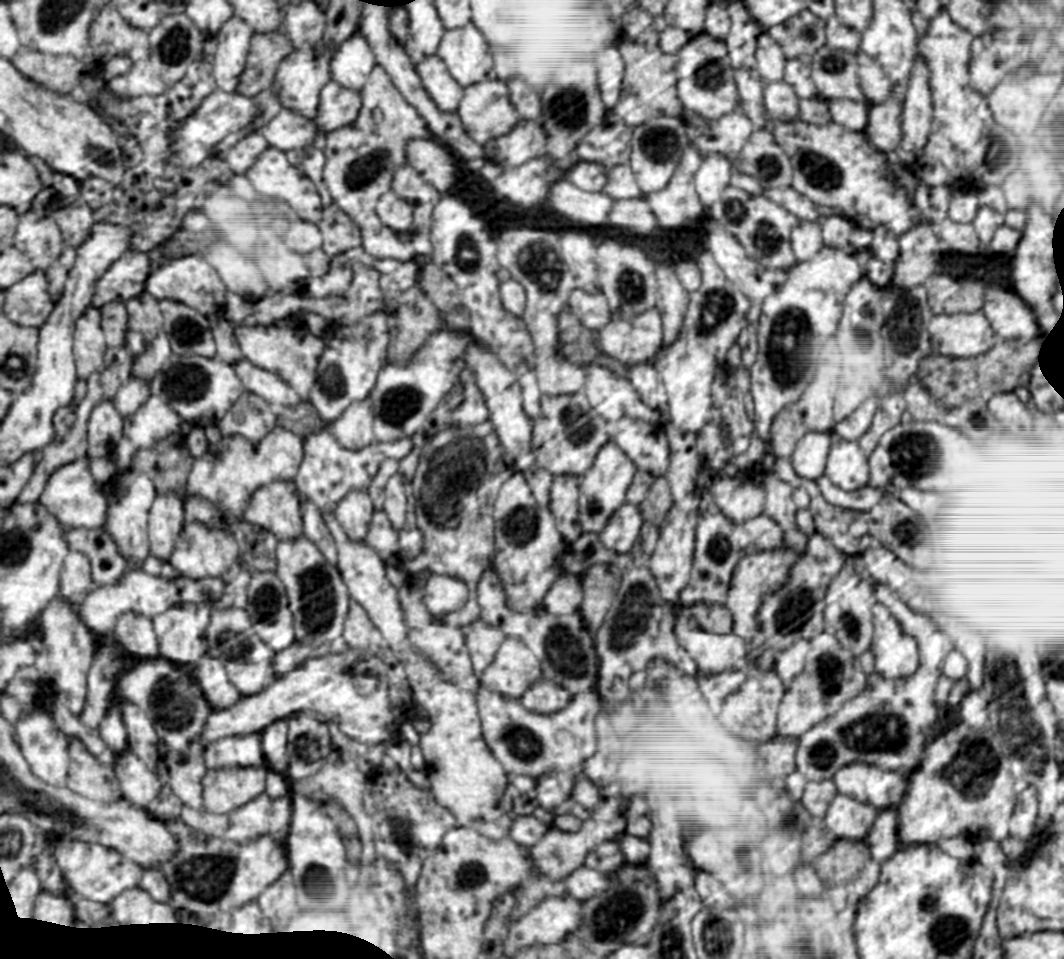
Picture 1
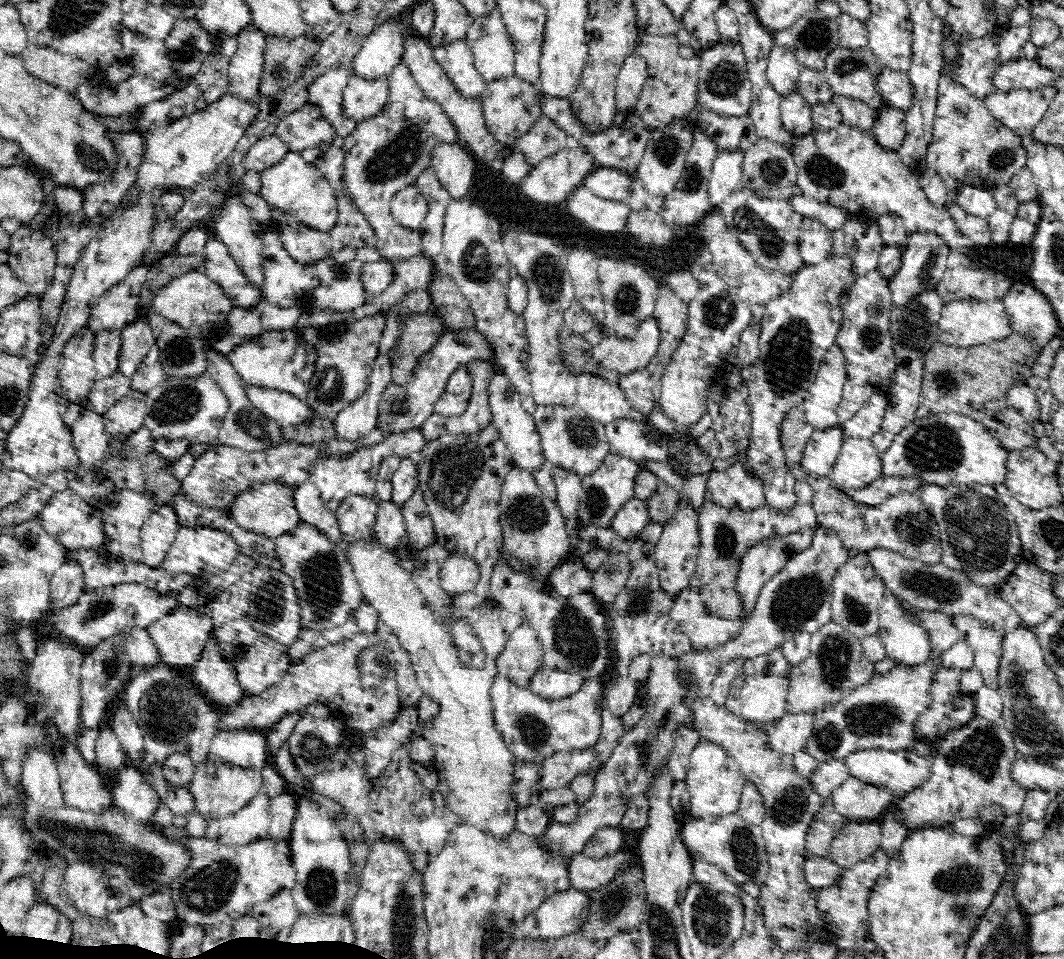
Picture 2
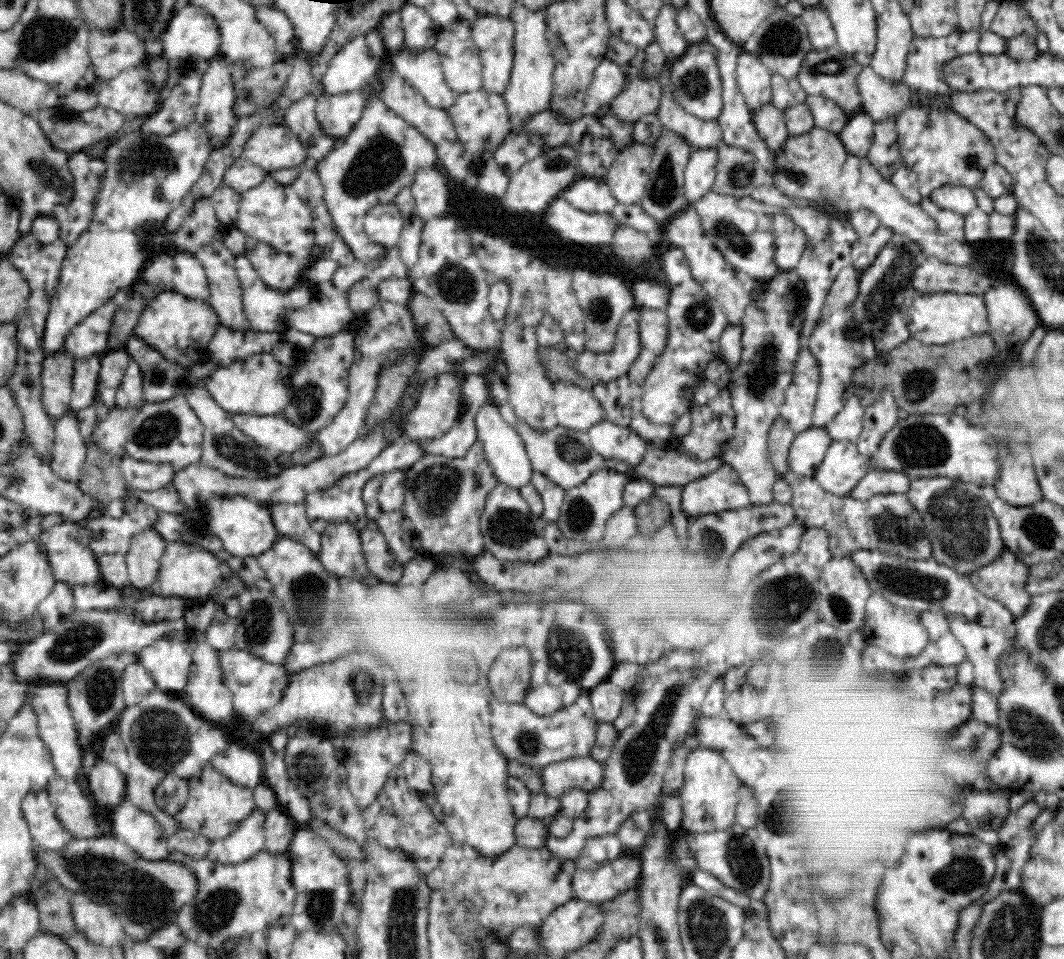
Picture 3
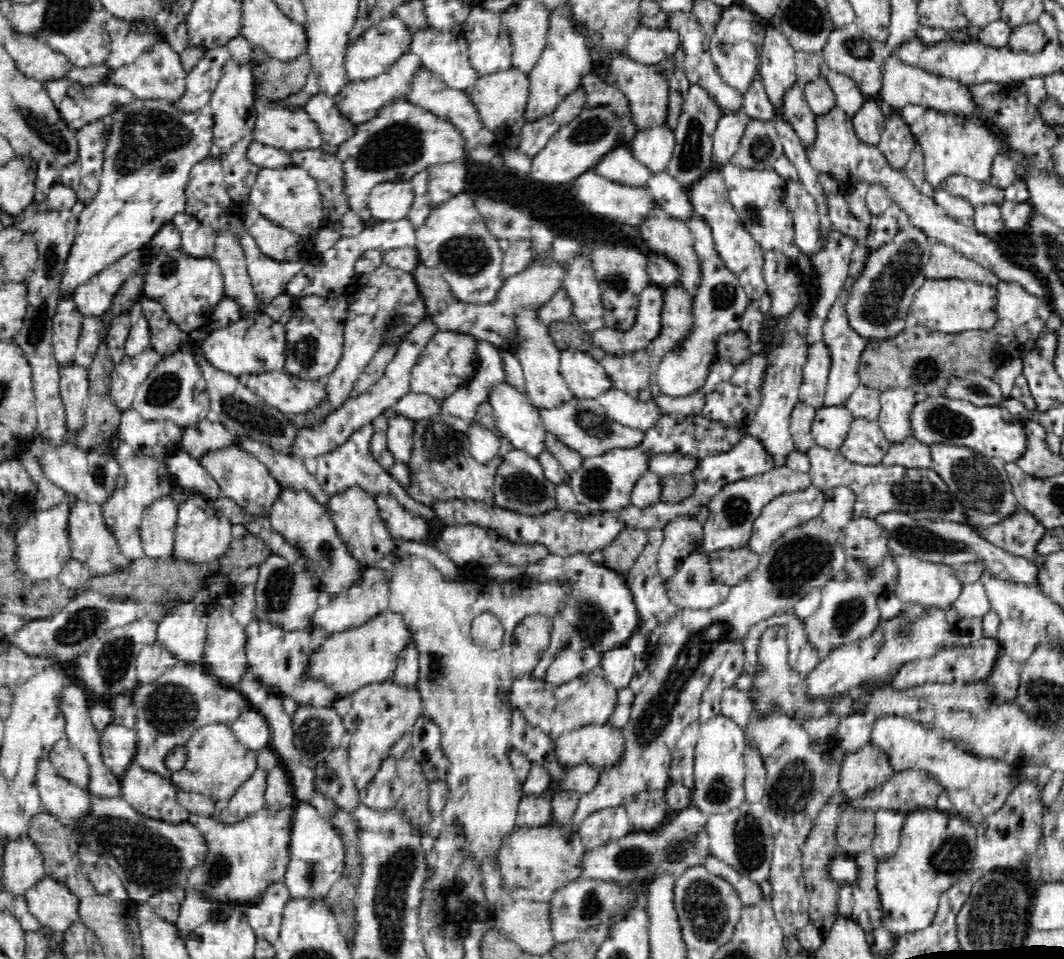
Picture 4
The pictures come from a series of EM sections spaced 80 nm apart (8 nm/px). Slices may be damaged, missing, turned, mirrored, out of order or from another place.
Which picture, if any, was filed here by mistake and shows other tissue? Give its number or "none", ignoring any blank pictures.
none

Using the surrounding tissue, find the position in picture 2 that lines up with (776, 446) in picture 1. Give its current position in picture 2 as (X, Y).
(779, 447)

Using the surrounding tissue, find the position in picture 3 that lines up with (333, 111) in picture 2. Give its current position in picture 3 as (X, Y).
(303, 132)

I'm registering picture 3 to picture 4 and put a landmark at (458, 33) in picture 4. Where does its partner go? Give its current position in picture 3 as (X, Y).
(435, 46)

